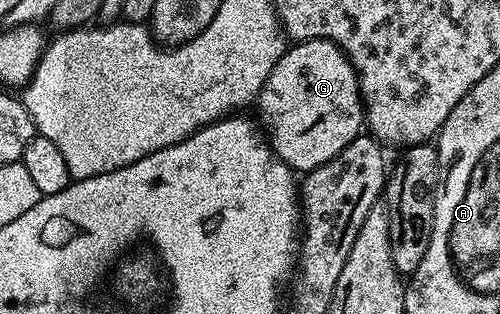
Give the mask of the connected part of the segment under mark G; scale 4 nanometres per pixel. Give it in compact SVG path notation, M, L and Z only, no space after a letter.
M325 38L289 45L274 64L274 72L266 76L254 106L260 109L258 122L272 151L294 172L322 168L366 126L360 77L338 44Z

